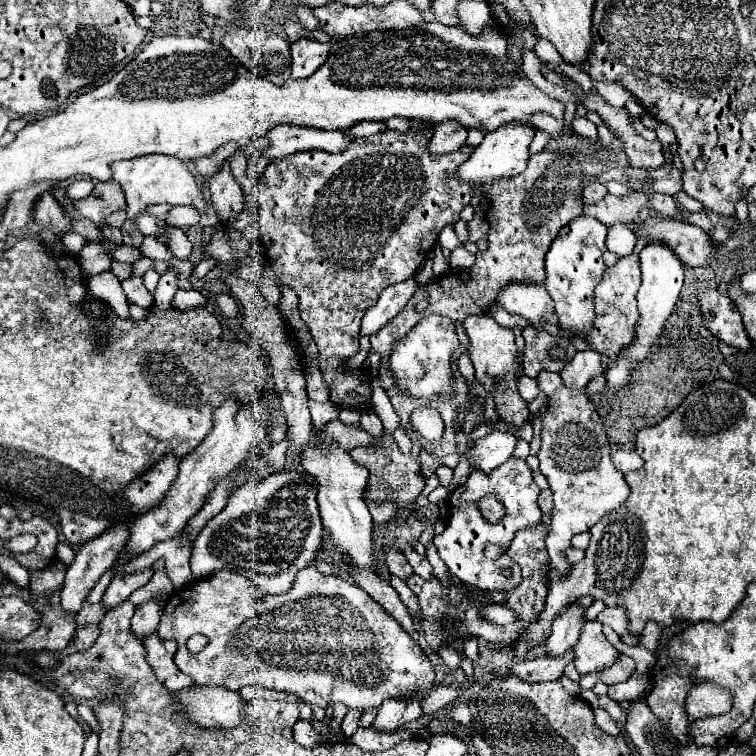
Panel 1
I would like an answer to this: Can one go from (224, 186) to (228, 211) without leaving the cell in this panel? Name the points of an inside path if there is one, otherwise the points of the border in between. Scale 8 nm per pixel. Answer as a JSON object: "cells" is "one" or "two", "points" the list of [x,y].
{"cells":"one","points":[[228,193],[227,210]]}

